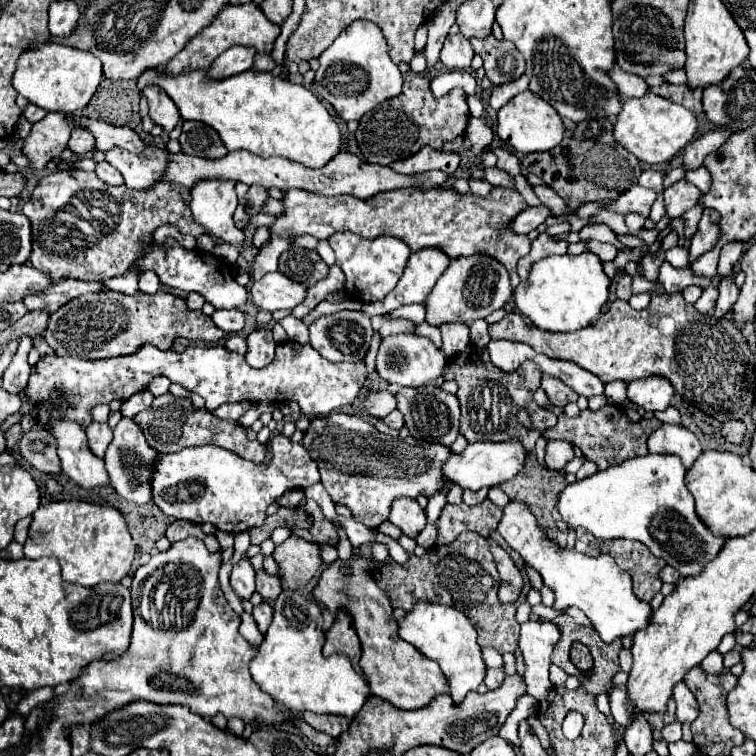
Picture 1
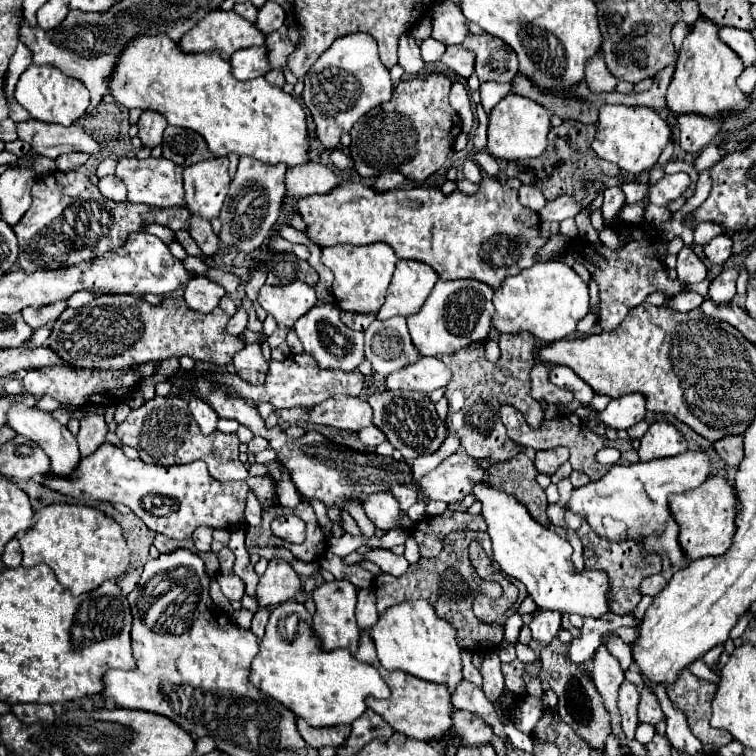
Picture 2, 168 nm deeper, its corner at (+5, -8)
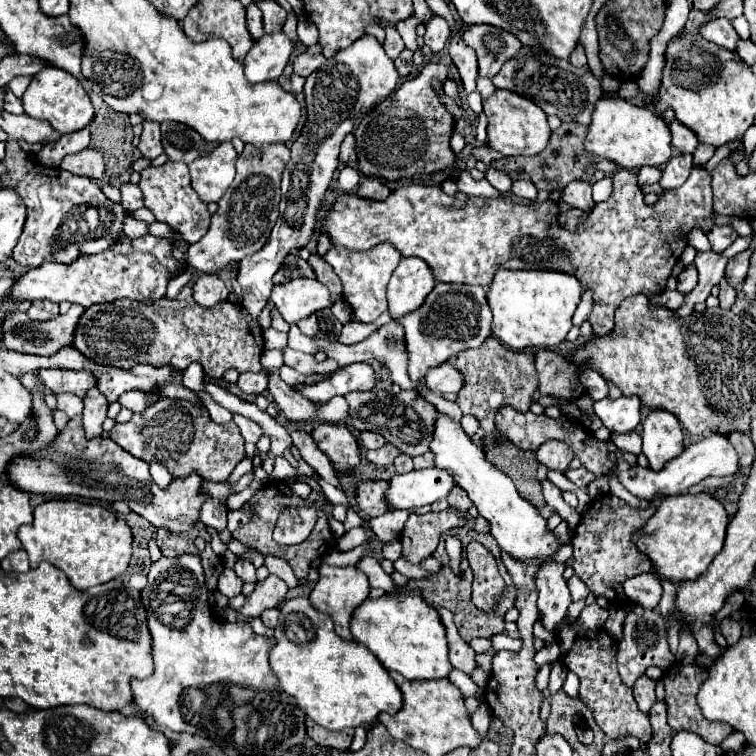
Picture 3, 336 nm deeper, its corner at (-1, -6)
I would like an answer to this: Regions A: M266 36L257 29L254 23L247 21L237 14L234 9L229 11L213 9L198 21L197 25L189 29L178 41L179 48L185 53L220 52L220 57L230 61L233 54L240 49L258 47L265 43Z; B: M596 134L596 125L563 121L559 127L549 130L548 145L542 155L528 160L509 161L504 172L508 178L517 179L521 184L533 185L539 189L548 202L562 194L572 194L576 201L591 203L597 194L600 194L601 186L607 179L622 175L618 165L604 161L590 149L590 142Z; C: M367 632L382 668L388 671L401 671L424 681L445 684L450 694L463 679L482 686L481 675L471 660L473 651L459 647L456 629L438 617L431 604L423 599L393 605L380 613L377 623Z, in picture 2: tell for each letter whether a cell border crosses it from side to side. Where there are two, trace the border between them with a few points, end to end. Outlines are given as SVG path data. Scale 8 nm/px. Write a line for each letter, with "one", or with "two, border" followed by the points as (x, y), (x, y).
A: one
B: one
C: two, border (462, 649), (460, 651), (460, 663), (463, 678)

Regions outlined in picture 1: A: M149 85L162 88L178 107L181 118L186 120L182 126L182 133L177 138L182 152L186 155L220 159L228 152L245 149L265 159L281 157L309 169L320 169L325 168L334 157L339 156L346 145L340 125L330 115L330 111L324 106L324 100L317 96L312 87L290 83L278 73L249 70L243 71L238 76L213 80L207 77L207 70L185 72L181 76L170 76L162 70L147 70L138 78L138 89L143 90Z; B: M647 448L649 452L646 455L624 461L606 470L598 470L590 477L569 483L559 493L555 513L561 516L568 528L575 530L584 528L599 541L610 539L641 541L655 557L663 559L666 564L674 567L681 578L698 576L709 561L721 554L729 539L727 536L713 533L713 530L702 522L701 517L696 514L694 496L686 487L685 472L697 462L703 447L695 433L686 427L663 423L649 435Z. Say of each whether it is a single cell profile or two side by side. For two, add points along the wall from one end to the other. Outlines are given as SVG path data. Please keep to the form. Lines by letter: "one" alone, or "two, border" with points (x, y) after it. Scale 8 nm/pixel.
A: two, border (186, 120), (200, 120), (209, 124), (229, 151)
B: two, border (648, 452), (674, 454), (686, 470)

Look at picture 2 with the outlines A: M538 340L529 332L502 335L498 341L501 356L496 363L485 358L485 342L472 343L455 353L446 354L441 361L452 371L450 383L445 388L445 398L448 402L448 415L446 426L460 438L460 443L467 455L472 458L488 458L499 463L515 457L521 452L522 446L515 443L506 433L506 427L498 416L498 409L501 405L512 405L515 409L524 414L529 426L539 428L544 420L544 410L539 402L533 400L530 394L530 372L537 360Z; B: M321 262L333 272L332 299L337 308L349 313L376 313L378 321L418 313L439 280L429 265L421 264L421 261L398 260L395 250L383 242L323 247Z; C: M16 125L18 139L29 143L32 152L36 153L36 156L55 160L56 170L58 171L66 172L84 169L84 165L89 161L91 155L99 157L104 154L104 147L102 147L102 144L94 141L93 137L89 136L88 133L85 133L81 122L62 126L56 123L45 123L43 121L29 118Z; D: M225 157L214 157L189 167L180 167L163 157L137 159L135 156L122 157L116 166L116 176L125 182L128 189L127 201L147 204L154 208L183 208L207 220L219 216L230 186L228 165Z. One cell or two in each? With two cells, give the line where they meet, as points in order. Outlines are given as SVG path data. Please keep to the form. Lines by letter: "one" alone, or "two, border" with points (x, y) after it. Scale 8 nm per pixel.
A: one
B: two, border (397, 259), (385, 291), (384, 300), (377, 313)
C: two, border (89, 156), (85, 152), (71, 151), (61, 154), (55, 160)
D: two, border (184, 167), (181, 173), (181, 180), (184, 201), (188, 209)

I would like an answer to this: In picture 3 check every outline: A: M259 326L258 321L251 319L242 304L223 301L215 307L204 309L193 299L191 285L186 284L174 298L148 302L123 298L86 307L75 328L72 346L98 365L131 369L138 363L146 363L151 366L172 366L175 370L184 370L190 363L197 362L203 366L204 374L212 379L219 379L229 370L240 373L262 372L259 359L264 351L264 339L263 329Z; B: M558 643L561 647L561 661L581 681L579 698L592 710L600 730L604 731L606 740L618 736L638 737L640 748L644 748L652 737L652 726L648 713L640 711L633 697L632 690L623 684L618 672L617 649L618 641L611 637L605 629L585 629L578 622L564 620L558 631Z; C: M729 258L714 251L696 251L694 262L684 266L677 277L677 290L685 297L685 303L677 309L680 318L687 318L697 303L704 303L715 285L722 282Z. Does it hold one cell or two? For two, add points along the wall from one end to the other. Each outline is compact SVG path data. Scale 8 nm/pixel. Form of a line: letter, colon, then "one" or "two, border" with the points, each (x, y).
A: one
B: one
C: two, border (694, 262), (698, 278), (694, 287), (687, 294)

